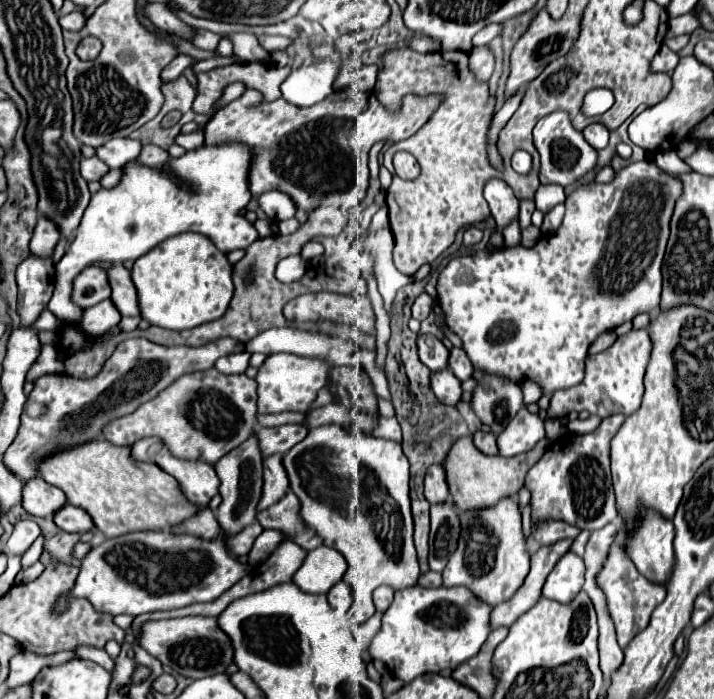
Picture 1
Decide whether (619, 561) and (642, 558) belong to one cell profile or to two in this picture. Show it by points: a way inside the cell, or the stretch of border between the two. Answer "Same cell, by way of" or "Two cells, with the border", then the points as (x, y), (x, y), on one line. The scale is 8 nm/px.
Two cells, with the border (624, 547), (637, 570), (642, 575), (645, 575), (647, 580), (652, 581), (653, 584), (666, 585)

